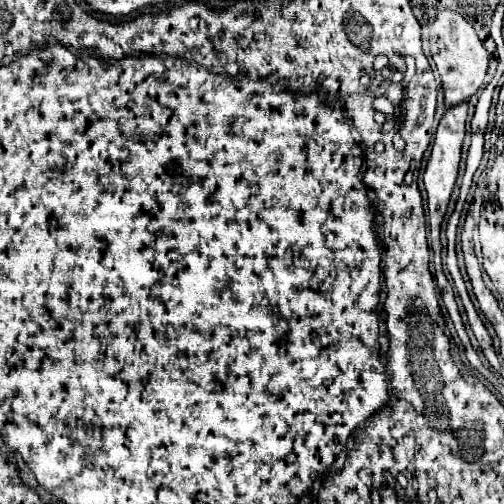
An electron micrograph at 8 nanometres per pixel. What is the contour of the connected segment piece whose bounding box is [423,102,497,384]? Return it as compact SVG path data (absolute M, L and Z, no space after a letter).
M467 102L463 104L457 104L455 108L447 108L447 112L443 114L441 122L439 122L439 128L435 132L435 140L433 140L433 148L431 148L431 156L429 156L429 162L427 162L427 168L423 174L423 181L425 190L427 190L427 208L429 208L429 226L431 226L431 248L433 248L433 264L435 267L435 281L437 286L441 288L441 296L443 296L443 304L455 324L455 330L461 338L461 344L465 346L465 352L467 352L467 360L471 362L473 368L477 368L479 372L483 372L491 382L497 384L497 378L493 374L489 374L489 368L483 366L481 358L477 356L477 352L473 350L471 342L469 342L469 336L465 332L465 326L461 322L461 314L459 314L459 308L457 308L457 302L455 302L455 296L453 296L453 288L449 284L446 275L444 274L441 259L441 242L439 242L439 230L441 230L441 224L443 218L445 218L445 212L447 212L447 204L449 204L449 198L451 198L451 192L453 192L453 186L455 186L455 180L457 180L457 172L459 172L459 160L461 160L461 144L463 144L463 138L465 138L465 120L467 120Z

